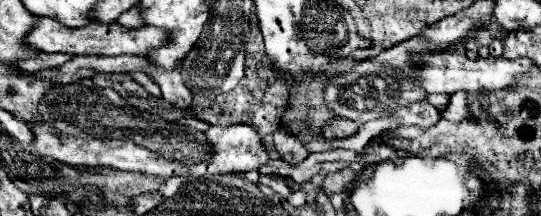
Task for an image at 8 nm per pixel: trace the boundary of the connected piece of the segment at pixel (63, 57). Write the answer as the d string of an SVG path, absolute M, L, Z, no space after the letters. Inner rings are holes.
M38 52L34 58L30 58L30 60L20 60L16 66L22 68L24 72L32 74L32 72L38 72L38 70L44 70L44 68L62 66L62 64L68 62L70 58L74 58L74 54L44 54L44 52Z

